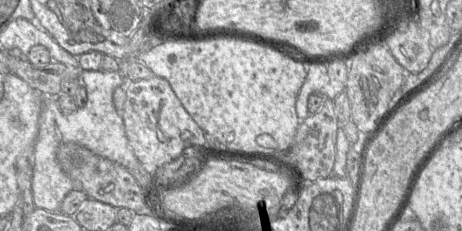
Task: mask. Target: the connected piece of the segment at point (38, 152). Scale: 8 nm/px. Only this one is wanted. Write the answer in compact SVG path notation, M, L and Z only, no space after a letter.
M82 70L80 79L85 85L87 102L71 114L63 114L55 96L43 96L38 135L33 147L34 164L31 190L35 208L49 212L60 212L65 196L75 188L73 181L64 173L57 161L57 150L61 144L76 143L98 156L116 162L126 169L138 163L126 137L125 127L113 105L114 90L125 84L120 72Z

